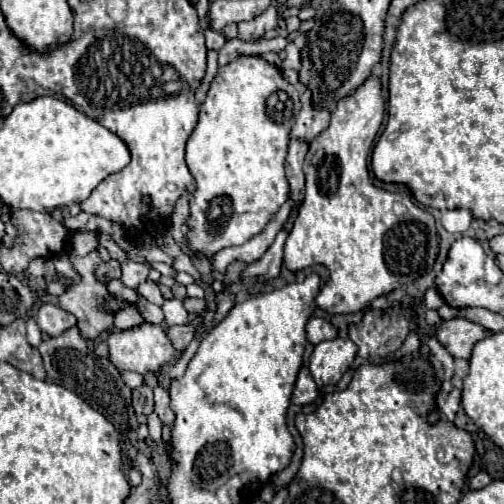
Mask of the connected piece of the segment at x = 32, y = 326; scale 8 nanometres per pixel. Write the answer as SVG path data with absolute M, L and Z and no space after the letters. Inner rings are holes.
M33 317L27 319L27 341L29 341L33 347L37 347L37 345L41 343L41 331L39 331L39 327L37 327L37 323L35 323Z

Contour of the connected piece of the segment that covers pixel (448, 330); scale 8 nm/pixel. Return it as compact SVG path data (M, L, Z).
M455 317L449 321L441 321L435 327L435 339L449 351L451 357L469 359L473 345L485 339L485 329L473 321Z

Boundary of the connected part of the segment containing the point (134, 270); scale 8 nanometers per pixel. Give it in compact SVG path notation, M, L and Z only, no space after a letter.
M127 261L121 265L121 283L125 287L131 287L133 291L137 291L139 283L147 281L147 275L151 271L151 265L145 265L145 263L133 263L133 261Z

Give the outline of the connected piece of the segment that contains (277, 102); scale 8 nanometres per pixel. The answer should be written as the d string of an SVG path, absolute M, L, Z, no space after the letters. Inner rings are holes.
M239 55L229 65L219 67L215 79L209 85L207 97L205 97L201 109L199 109L199 123L193 129L191 137L187 139L187 151L185 151L187 167L189 167L191 175L195 177L195 185L197 185L197 189L193 193L193 199L191 199L191 217L187 221L189 227L191 227L191 233L187 235L187 239L189 239L189 247L191 247L193 255L207 257L207 255L215 255L217 251L221 251L225 247L247 243L251 237L259 235L265 229L265 225L271 221L271 217L277 213L277 209L287 201L287 197L289 197L289 183L287 183L287 177L285 177L285 155L287 155L289 133L291 133L291 127L295 123L295 97L297 97L295 87L289 81L285 81L285 77L281 75L281 71L275 65L269 65L259 55Z

